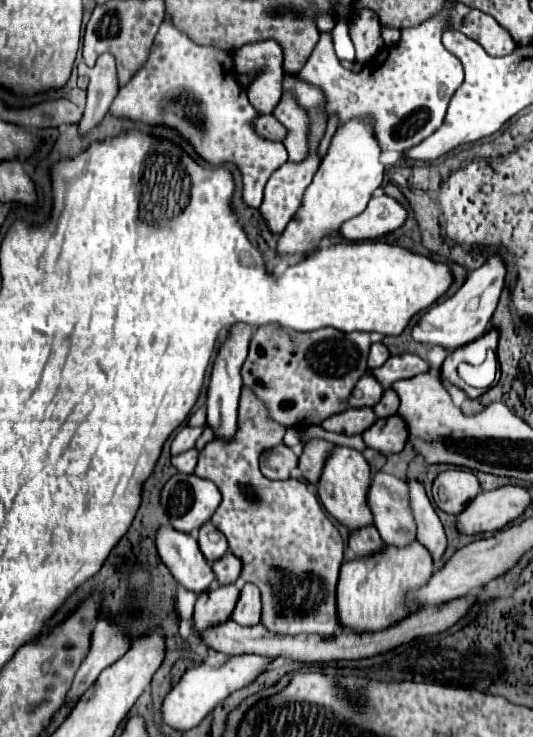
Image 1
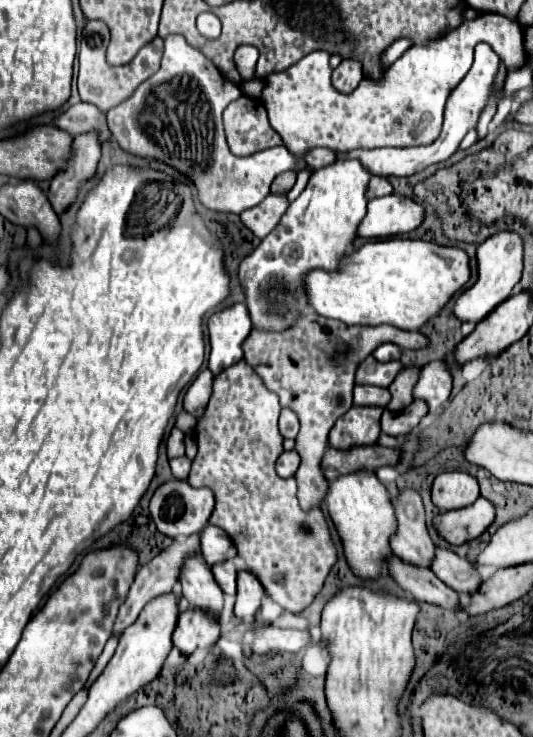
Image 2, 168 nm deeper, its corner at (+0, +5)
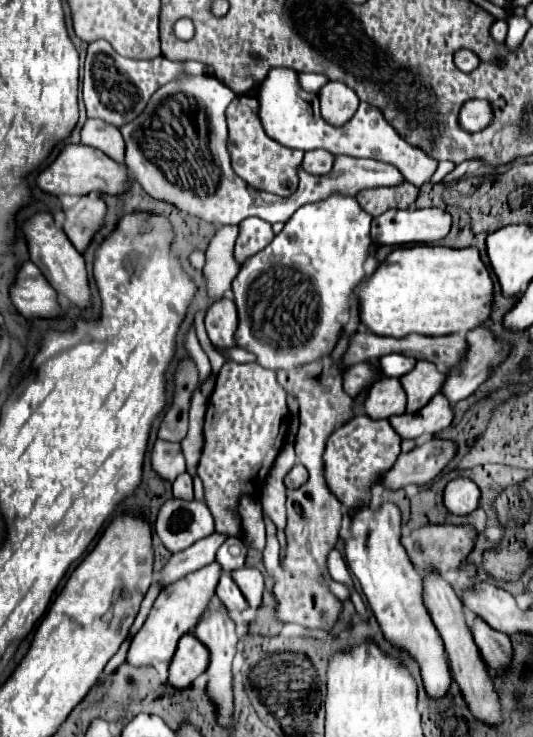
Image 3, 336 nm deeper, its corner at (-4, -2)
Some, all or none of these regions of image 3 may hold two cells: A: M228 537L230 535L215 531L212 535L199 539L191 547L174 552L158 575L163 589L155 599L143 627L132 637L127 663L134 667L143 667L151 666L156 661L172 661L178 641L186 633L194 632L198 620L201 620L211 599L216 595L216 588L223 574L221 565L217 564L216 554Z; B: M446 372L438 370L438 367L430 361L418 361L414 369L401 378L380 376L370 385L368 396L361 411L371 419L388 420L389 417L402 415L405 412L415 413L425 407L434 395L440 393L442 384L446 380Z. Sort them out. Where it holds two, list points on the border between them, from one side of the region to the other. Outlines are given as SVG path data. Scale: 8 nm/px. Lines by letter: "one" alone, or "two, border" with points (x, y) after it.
A: two, border (215, 560), (189, 574), (163, 587)
B: two, border (400, 378), (399, 382), (405, 394), (406, 411)

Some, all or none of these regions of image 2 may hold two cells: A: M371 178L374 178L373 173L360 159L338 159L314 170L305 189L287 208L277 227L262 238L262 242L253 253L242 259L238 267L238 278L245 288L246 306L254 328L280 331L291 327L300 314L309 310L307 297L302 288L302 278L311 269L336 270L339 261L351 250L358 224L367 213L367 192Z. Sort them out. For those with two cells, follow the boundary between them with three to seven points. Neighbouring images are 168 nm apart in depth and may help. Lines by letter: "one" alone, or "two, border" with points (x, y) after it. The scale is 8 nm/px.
A: one

